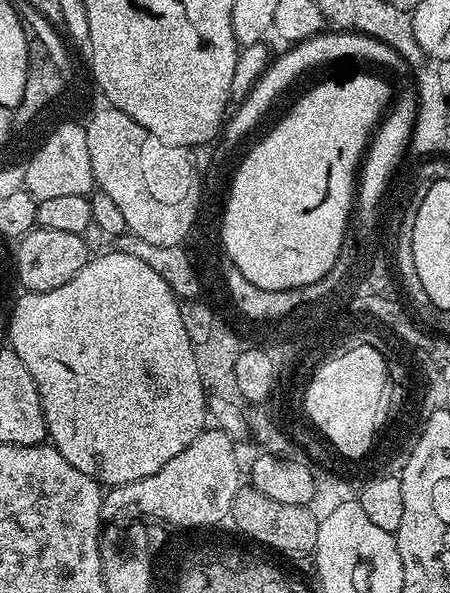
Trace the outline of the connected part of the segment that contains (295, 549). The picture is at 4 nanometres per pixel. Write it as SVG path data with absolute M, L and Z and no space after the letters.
M241 485L238 493L232 502L231 522L236 522L236 527L248 539L253 539L256 543L261 543L264 547L269 547L272 551L285 551L288 555L308 555L315 552L318 545L318 525L320 519L312 512L311 506L299 507L298 505L282 505L282 501L273 501L266 497L266 493L258 493L251 485Z

